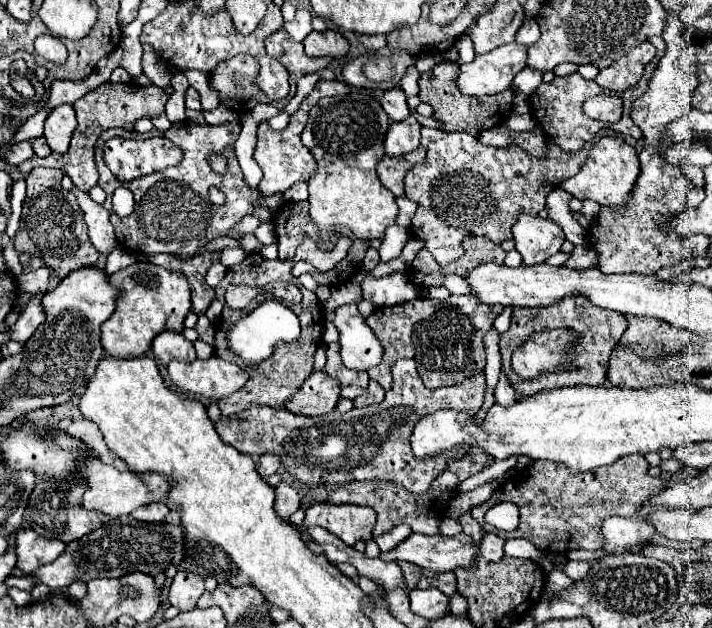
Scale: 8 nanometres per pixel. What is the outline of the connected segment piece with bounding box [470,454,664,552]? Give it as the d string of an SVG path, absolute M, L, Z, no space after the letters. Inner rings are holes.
M630 454L618 458L610 466L590 470L584 474L574 474L560 466L558 462L538 460L532 468L512 474L498 492L484 504L472 508L474 520L484 526L486 532L498 532L502 538L526 538L534 542L542 552L568 552L574 548L600 550L602 536L600 526L608 516L630 516L636 512L640 502L648 500L664 488L662 478L652 478L648 474L648 462L642 454ZM496 502L514 502L520 508L520 524L514 532L496 530L484 518L490 506Z

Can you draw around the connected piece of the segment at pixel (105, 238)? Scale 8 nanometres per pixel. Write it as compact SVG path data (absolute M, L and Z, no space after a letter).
M67 175L62 178L62 188L66 188L68 192L72 192L78 198L78 204L80 204L80 208L84 212L84 220L88 224L90 240L96 246L96 250L102 252L102 254L108 254L116 246L114 228L112 228L110 218L108 218L110 212L102 204L96 204L86 192L78 190Z

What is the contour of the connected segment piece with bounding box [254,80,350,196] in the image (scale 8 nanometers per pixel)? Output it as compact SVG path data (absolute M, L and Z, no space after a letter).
M320 80L320 82L316 84L314 92L304 98L304 102L300 104L298 112L294 112L294 114L290 116L290 122L288 122L288 126L286 126L284 130L276 132L276 130L270 128L268 122L258 124L258 146L256 146L254 158L256 158L258 166L260 166L262 172L264 172L264 178L262 178L262 182L258 184L258 190L260 190L262 194L270 196L270 194L274 194L274 192L284 192L284 190L288 190L294 182L312 178L312 174L314 174L314 170L316 170L316 162L314 162L314 156L310 154L310 150L306 150L306 146L304 146L302 140L300 140L302 128L304 128L304 124L306 124L306 120L308 120L308 112L310 112L310 108L312 108L320 98L338 96L338 94L348 94L348 92L350 92L350 88L348 88L344 82L338 82L338 80L332 80L332 82Z

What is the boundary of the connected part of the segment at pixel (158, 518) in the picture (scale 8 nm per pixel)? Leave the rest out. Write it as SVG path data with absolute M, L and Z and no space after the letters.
M154 502L154 504L146 504L134 510L134 518L140 522L162 522L168 512L170 508L164 502Z

